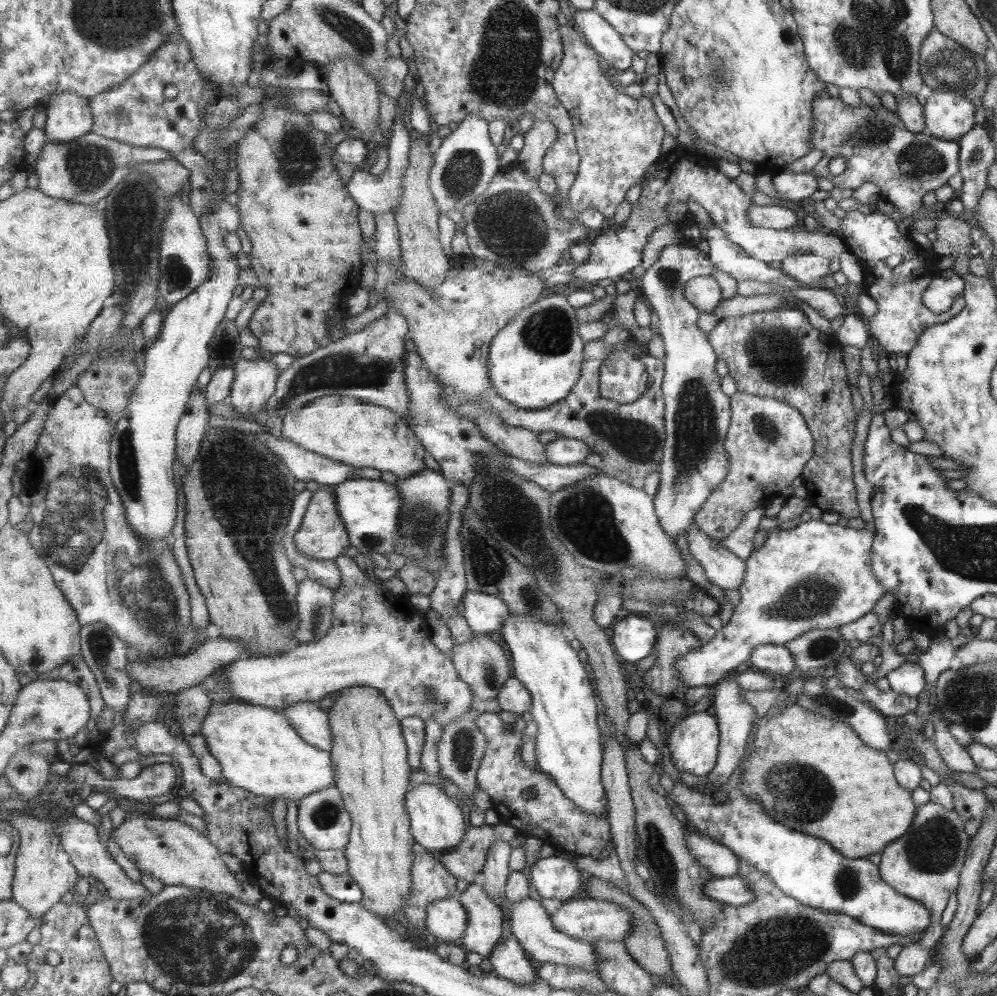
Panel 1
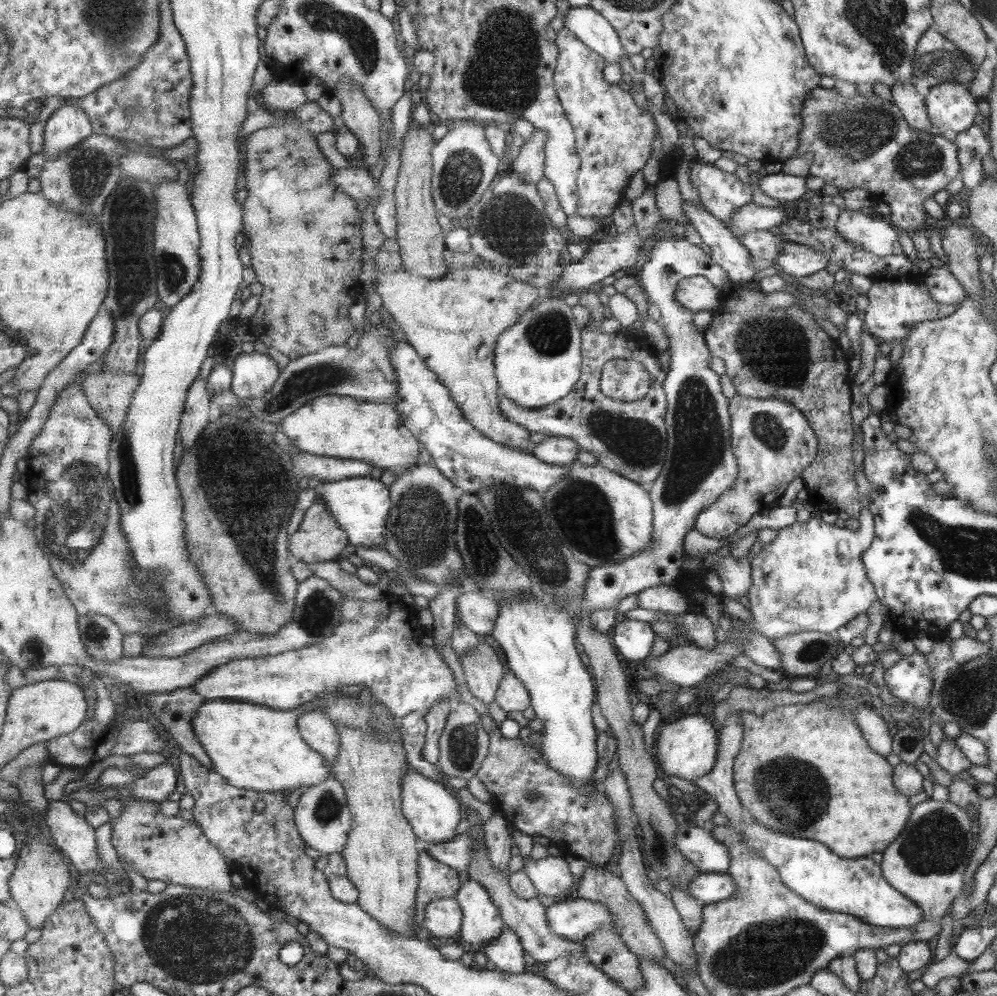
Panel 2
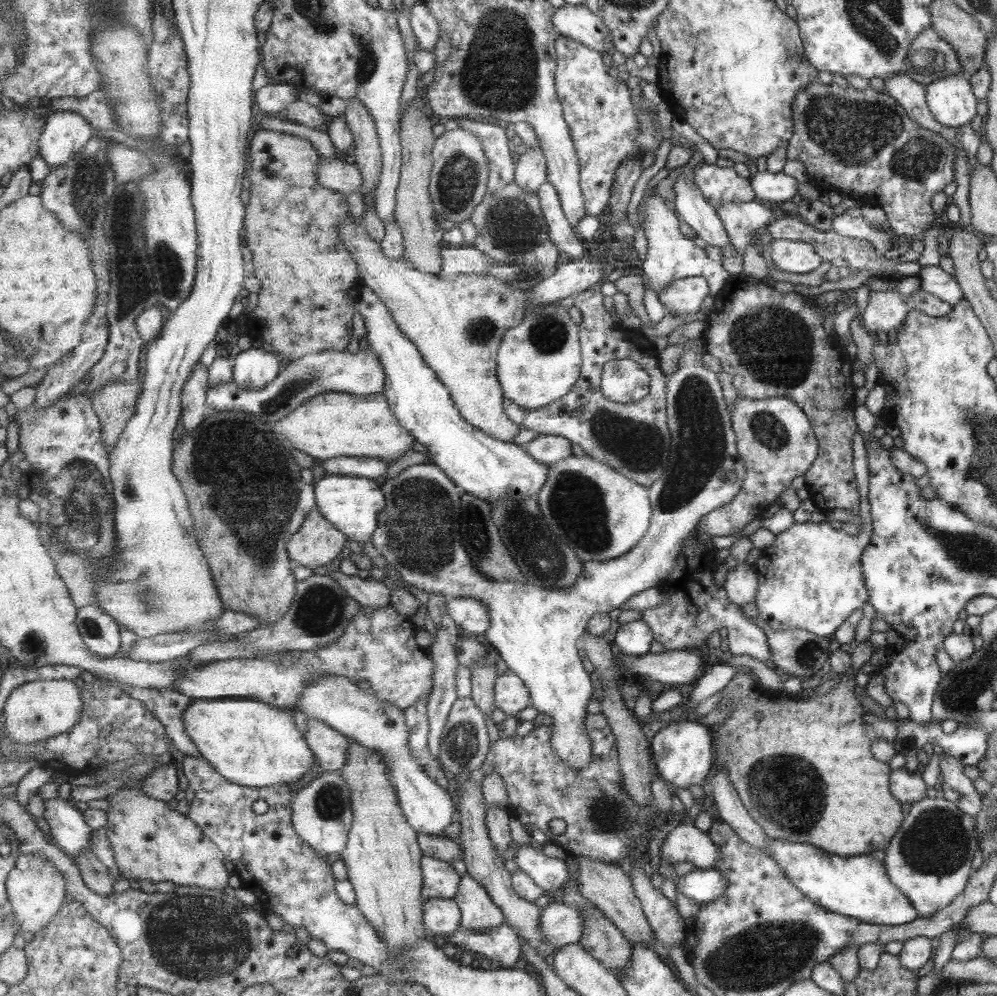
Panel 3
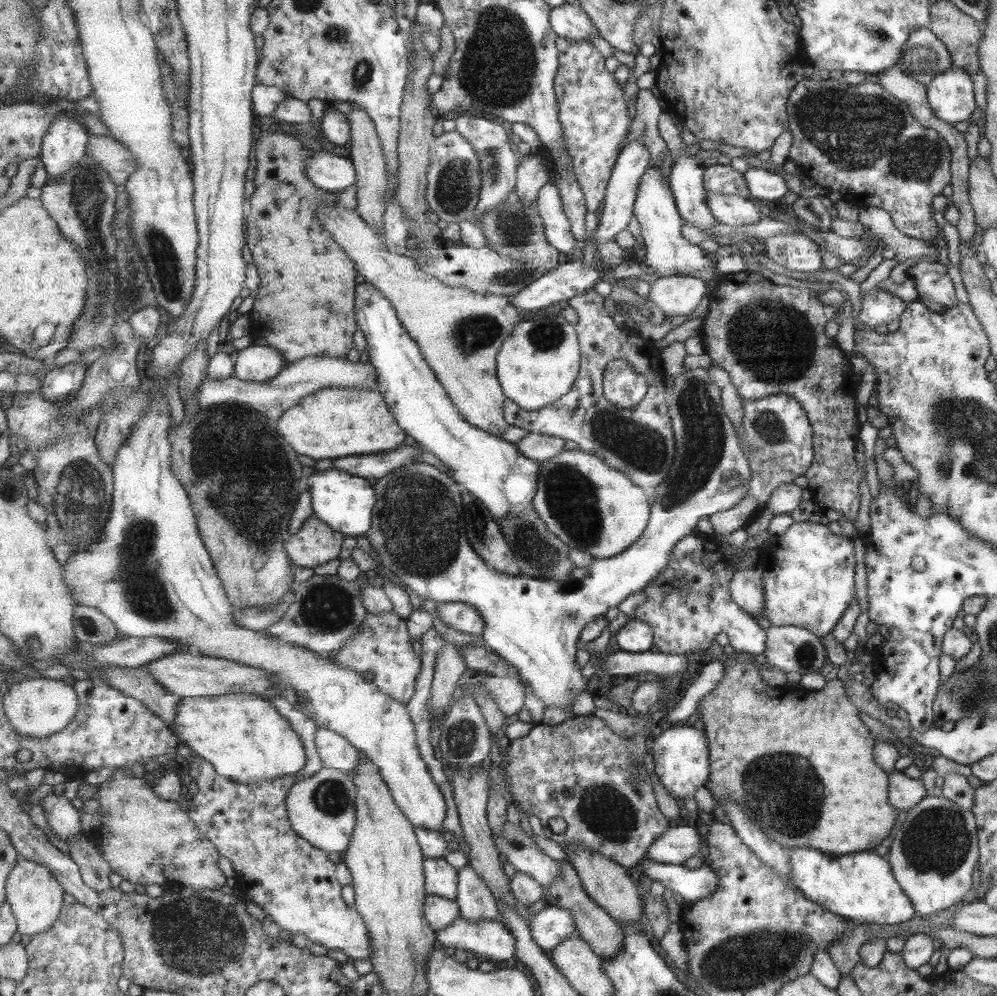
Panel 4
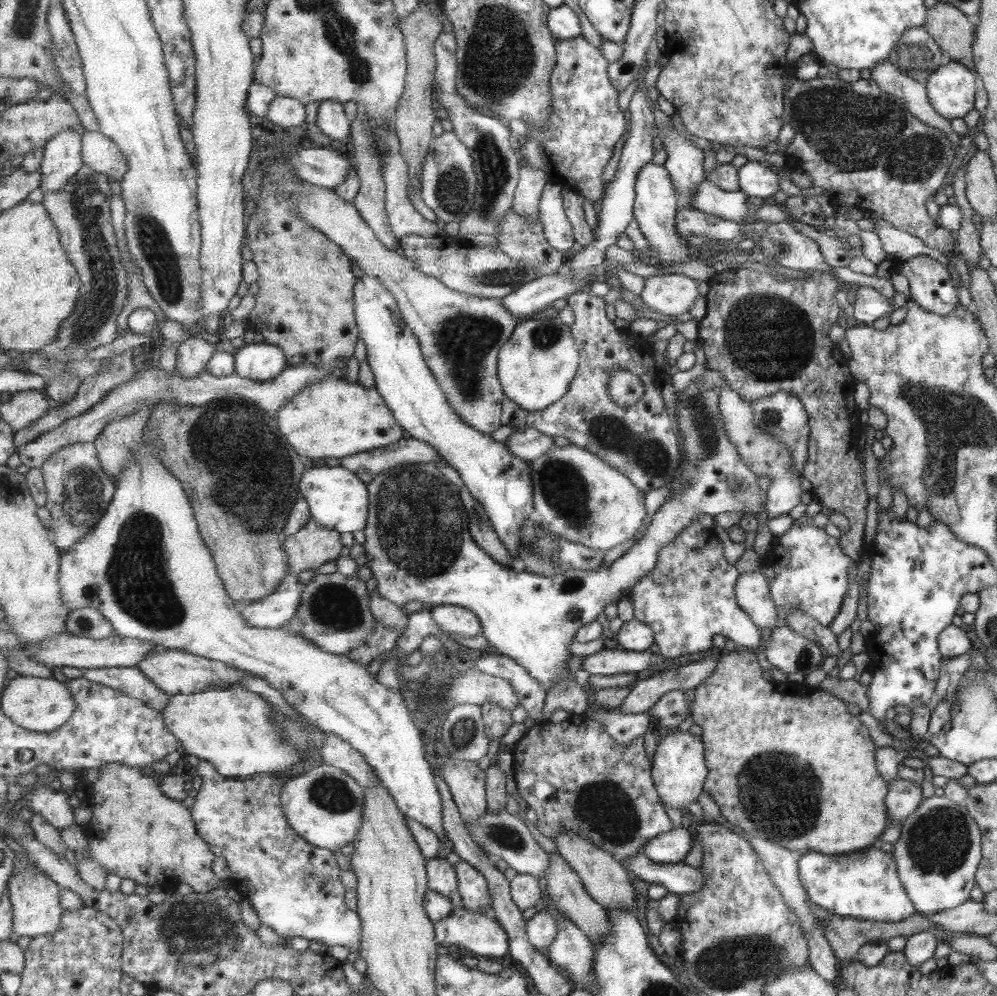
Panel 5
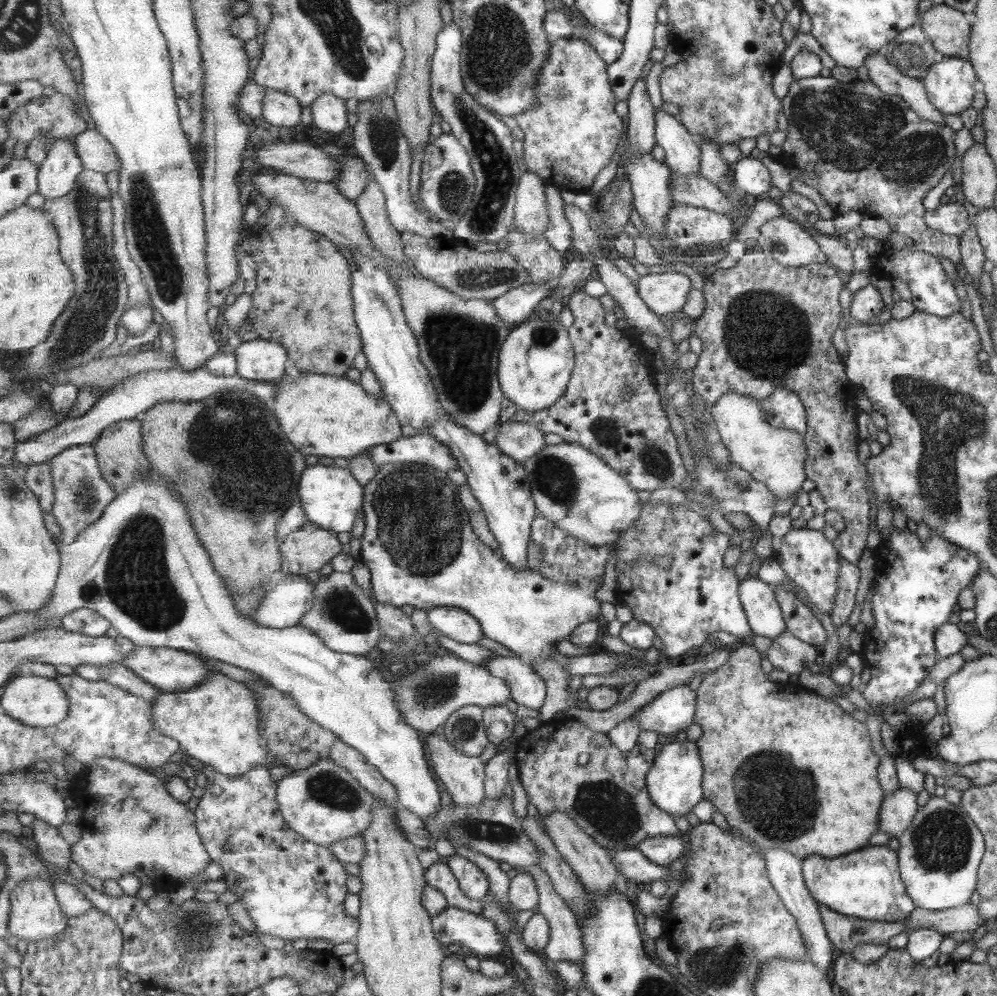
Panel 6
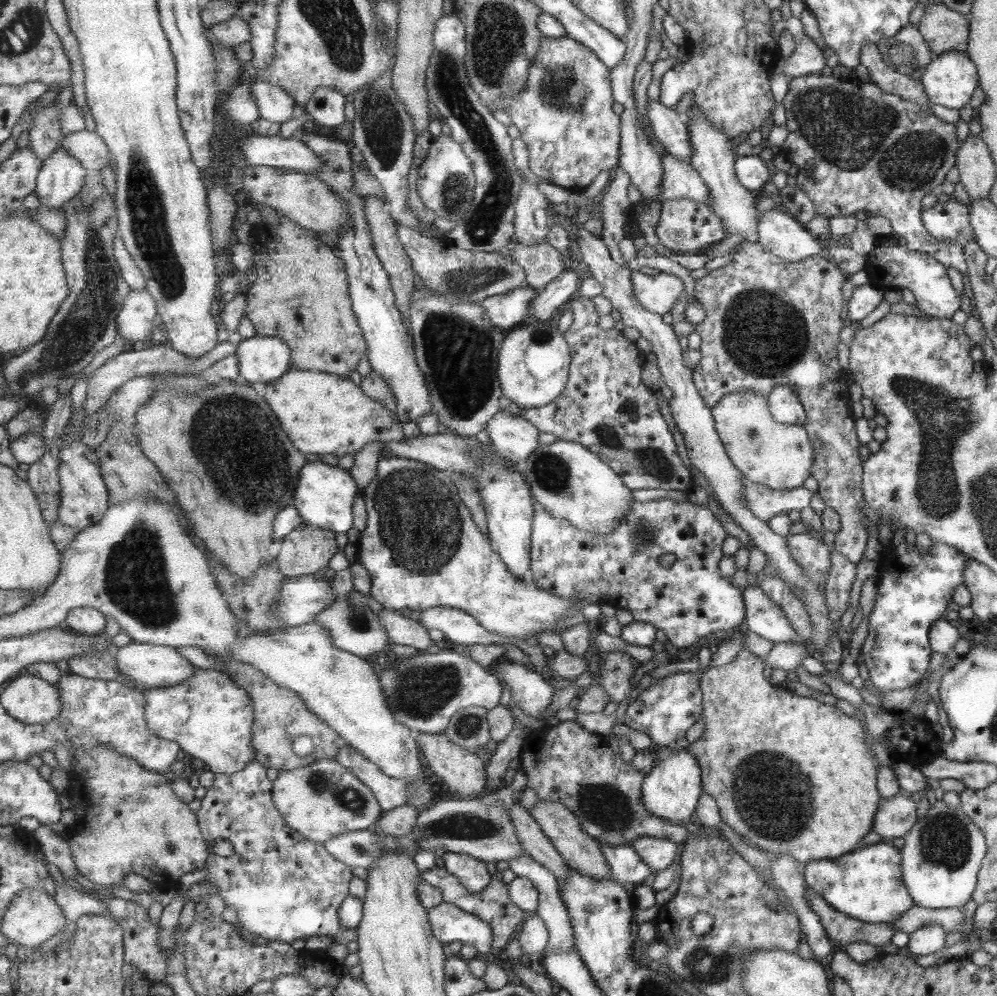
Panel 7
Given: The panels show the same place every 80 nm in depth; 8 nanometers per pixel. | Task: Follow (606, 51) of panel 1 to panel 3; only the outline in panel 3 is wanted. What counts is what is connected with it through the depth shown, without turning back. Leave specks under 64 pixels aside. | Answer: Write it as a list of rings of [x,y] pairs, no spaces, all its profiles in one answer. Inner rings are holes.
[[[567,3],[556,9],[553,24],[563,36],[568,36],[589,48],[606,54],[605,49],[613,47],[613,37],[602,22],[601,17],[593,14],[584,3]]]

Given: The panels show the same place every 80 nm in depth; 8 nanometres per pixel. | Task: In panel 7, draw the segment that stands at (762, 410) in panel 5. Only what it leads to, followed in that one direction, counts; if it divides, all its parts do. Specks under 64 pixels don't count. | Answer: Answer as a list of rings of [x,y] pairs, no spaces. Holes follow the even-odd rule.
[[[774,387],[766,396],[774,421],[788,425],[802,425],[807,418],[804,405],[791,389]]]

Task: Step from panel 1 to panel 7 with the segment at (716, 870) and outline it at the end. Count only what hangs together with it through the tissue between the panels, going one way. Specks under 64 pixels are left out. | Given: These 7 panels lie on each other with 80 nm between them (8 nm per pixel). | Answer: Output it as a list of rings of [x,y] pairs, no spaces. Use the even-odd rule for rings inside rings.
[[[644,836],[632,845],[640,854],[641,861],[649,865],[655,874],[675,863],[681,856],[683,848],[672,840],[652,836]]]

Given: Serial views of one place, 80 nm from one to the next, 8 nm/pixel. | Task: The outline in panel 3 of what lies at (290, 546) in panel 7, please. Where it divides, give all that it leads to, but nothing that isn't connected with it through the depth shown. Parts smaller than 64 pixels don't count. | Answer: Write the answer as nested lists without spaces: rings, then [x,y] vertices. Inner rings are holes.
[[[316,508],[307,515],[301,530],[290,537],[288,553],[295,564],[314,569],[333,562],[348,542],[348,536]]]

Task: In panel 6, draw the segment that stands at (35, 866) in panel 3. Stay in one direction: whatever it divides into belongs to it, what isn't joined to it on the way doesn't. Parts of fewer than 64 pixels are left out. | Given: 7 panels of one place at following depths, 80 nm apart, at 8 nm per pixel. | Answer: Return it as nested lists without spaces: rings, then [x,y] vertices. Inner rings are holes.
[[[28,878],[12,892],[9,934],[16,936],[18,939],[31,943],[54,938],[68,928],[69,919],[57,900],[53,883],[48,880]]]

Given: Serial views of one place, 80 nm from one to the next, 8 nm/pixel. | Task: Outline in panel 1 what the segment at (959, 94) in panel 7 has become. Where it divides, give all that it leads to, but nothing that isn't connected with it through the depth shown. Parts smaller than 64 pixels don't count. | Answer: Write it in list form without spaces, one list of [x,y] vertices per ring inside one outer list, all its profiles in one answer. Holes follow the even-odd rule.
[[[945,88],[927,91],[922,100],[926,133],[937,140],[959,140],[967,134],[973,120],[973,106],[968,98],[963,98]]]

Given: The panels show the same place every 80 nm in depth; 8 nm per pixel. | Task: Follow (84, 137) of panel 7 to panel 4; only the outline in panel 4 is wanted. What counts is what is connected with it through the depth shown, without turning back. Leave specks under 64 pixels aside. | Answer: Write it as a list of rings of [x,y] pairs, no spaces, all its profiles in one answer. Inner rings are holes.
[[[91,135],[88,154],[101,169],[111,175],[115,184],[126,184],[129,178],[139,170],[139,160],[133,157],[131,151],[108,136]]]

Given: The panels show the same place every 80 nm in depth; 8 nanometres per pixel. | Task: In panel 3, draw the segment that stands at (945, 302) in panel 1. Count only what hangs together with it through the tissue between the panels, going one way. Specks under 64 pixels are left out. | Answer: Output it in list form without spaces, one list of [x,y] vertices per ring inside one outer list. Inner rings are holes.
[[[920,266],[916,272],[920,280],[920,289],[929,295],[940,298],[947,304],[954,305],[963,298],[960,285],[955,278],[935,266]]]

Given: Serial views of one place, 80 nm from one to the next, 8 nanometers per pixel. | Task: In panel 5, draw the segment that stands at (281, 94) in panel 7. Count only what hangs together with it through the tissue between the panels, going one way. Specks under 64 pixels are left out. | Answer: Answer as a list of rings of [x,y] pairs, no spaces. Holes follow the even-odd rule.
[[[277,95],[269,106],[266,118],[279,128],[301,126],[306,123],[307,108],[297,98]]]

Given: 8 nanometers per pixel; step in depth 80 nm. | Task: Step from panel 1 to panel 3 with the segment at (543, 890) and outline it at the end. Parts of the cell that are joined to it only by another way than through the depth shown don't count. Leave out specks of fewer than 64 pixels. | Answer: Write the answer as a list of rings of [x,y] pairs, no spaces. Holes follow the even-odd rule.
[[[514,842],[511,847],[516,849],[516,857],[513,859],[515,863],[545,890],[545,894],[556,895],[568,882],[570,872],[565,859],[545,856],[542,851],[535,850],[529,843]]]

